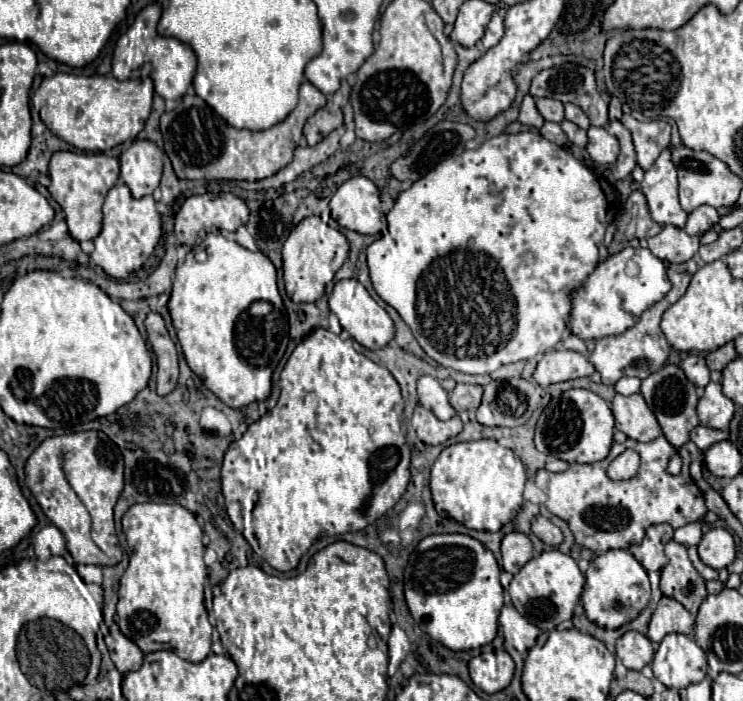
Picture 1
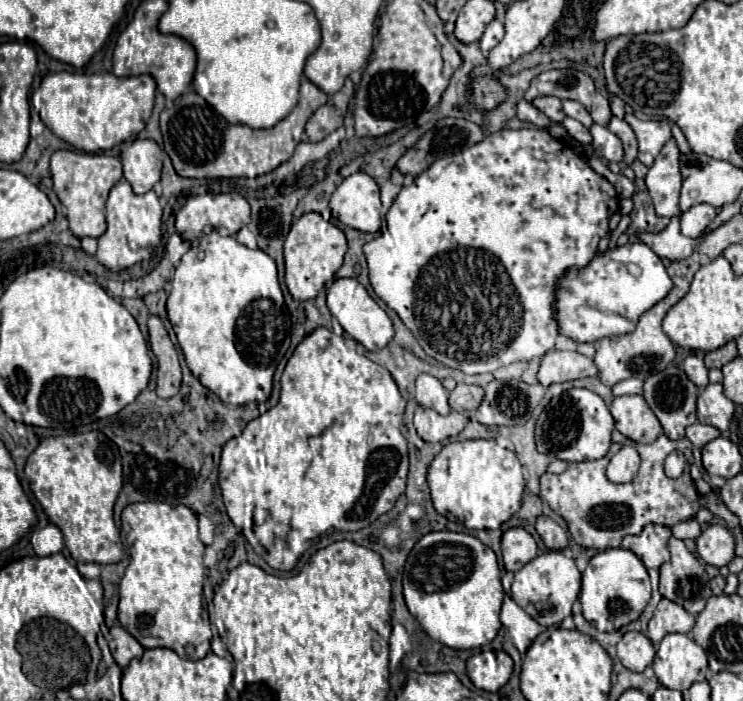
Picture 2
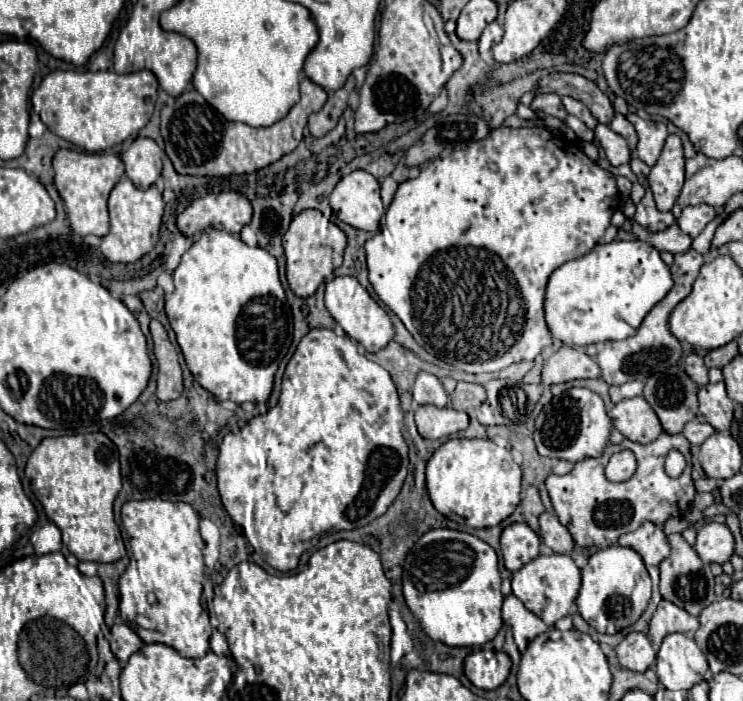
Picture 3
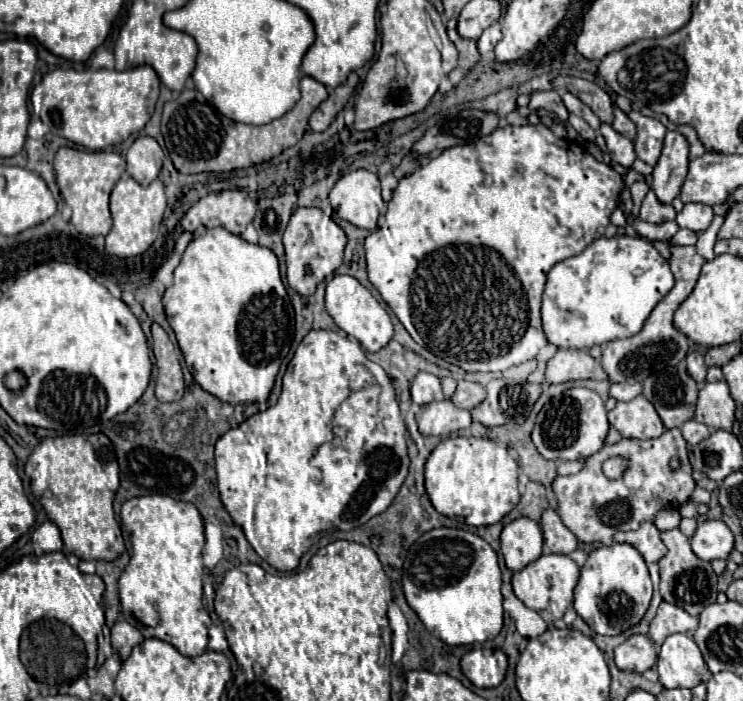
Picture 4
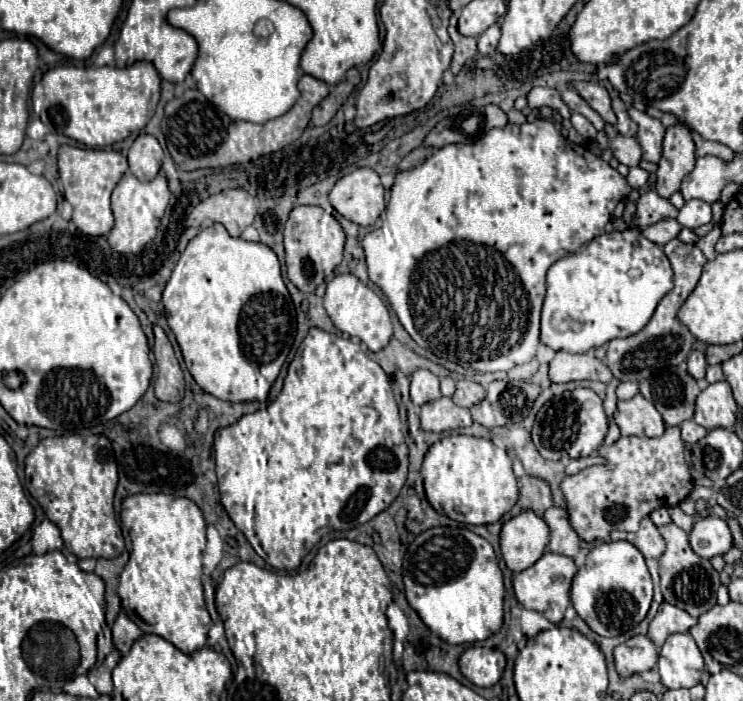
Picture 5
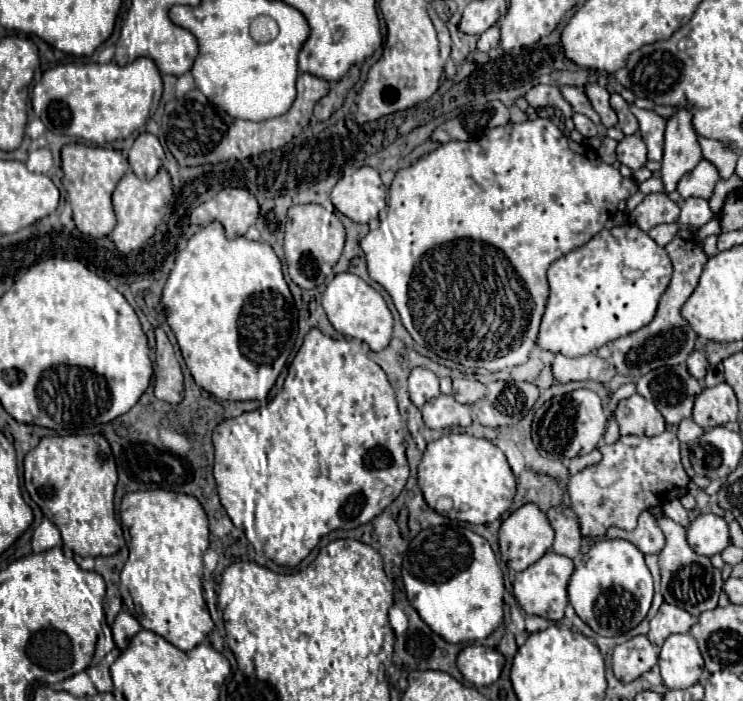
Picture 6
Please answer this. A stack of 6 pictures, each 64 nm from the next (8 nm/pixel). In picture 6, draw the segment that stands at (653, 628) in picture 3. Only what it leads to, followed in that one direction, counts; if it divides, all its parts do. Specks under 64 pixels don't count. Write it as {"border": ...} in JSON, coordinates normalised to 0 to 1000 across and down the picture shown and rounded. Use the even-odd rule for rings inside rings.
{"border":[[[891,862],[886,876],[875,884],[875,902],[872,902],[872,913],[883,922],[891,922],[894,913],[902,907],[902,904],[910,904],[910,902],[926,902],[931,890],[937,890],[939,882],[926,876],[923,870],[913,867],[913,864],[904,864],[904,862]]]}

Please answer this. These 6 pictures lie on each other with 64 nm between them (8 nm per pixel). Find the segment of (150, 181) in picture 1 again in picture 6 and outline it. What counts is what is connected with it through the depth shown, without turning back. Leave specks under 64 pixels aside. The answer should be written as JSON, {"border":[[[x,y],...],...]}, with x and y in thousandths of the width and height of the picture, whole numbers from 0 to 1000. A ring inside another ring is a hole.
{"border":[[[191,188],[172,220],[175,240],[186,254],[207,254],[213,240],[218,237],[218,225],[221,225],[221,211],[215,200],[202,188]]]}

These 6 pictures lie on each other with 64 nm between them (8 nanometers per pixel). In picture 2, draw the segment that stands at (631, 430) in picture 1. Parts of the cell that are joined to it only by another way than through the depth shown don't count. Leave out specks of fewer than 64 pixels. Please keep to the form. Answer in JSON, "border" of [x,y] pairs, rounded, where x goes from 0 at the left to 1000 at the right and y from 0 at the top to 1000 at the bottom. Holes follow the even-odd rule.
{"border":[[[834,565],[824,573],[821,591],[829,599],[829,613],[834,613],[843,625],[875,633],[891,619],[891,608],[869,571],[864,565]]]}

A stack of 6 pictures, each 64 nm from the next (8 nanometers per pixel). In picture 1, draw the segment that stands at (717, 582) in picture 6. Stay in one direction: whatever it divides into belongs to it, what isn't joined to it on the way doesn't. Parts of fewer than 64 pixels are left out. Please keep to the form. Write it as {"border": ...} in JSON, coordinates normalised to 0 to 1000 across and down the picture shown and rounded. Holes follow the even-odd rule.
{"border":[[[902,770],[896,776],[899,805],[888,819],[888,842],[894,850],[913,856],[931,879],[939,876],[942,862],[950,856],[950,827],[934,810],[923,790],[923,779]]]}

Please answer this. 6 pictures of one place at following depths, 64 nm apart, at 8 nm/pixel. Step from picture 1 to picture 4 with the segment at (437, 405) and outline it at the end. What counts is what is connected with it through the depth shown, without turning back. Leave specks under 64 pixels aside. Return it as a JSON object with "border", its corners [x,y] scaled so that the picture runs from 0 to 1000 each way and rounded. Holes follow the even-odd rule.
{"border":[[[563,531],[560,534],[555,553],[552,553],[552,562],[563,579],[598,568],[595,553],[592,553],[592,539],[579,534],[579,531]]]}

